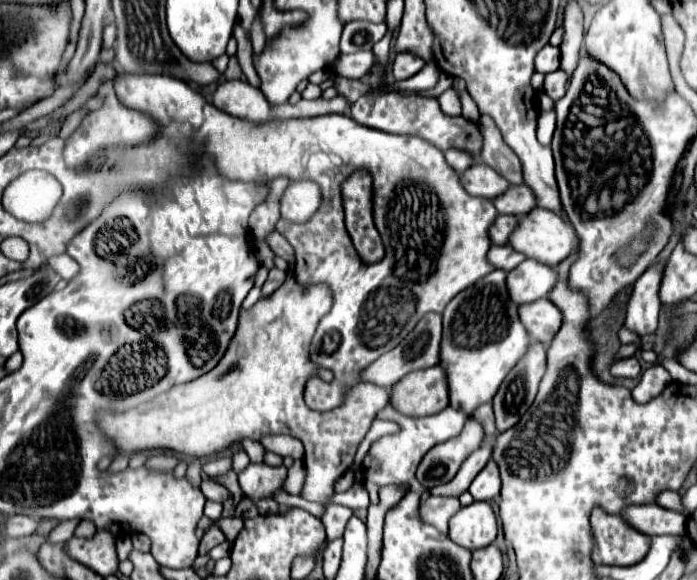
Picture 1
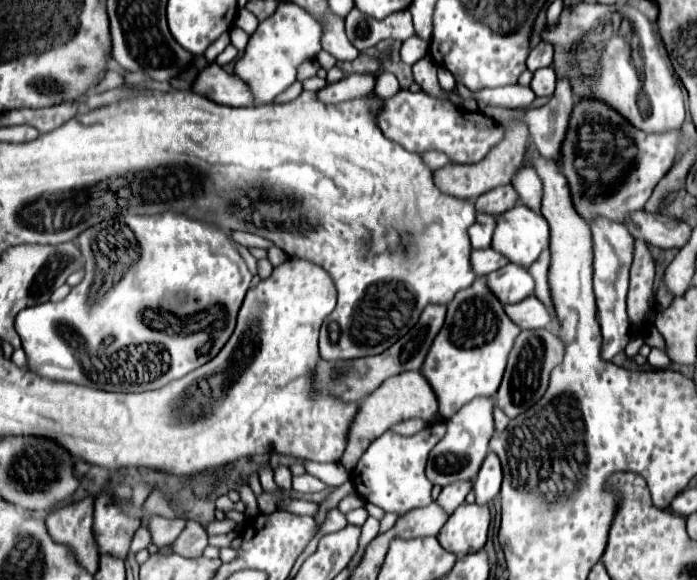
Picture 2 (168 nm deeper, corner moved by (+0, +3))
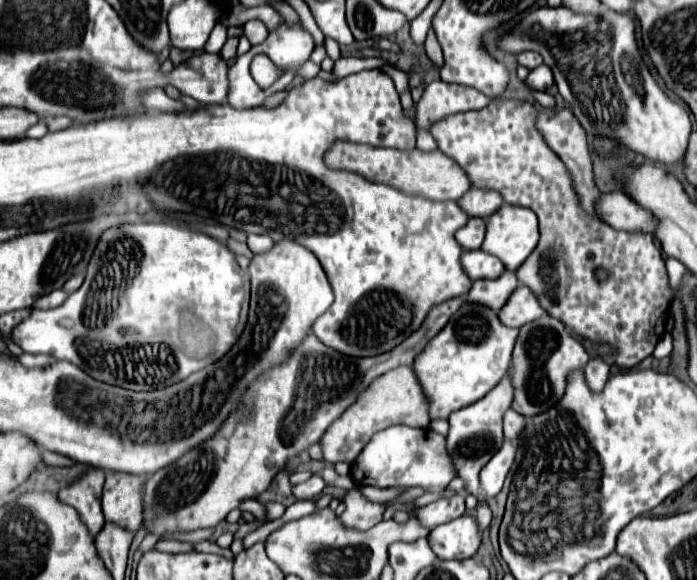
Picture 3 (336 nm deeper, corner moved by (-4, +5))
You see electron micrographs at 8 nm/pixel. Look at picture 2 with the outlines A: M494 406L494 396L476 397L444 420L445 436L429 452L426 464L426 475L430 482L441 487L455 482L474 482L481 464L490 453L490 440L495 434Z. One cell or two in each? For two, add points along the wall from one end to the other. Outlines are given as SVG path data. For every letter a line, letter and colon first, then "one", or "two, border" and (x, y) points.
A: one

